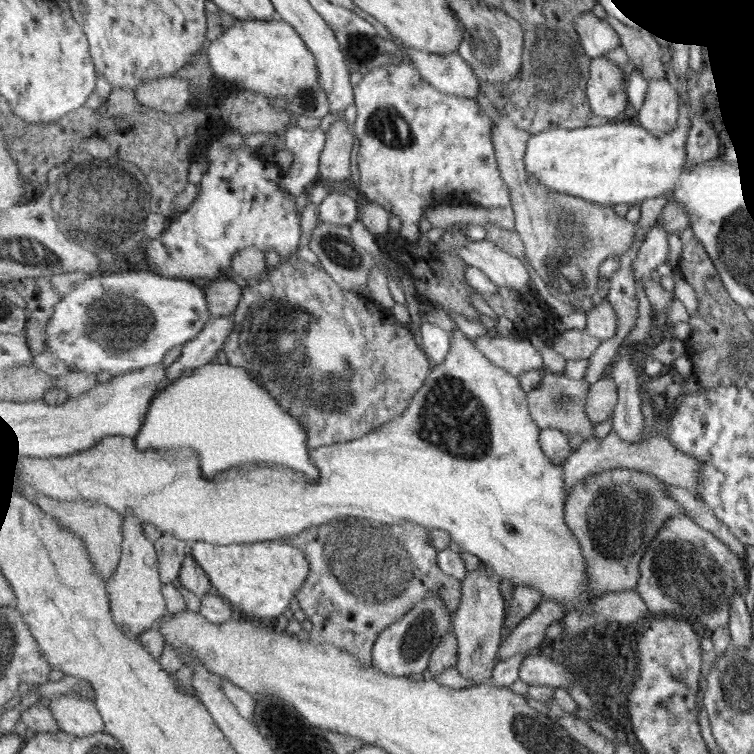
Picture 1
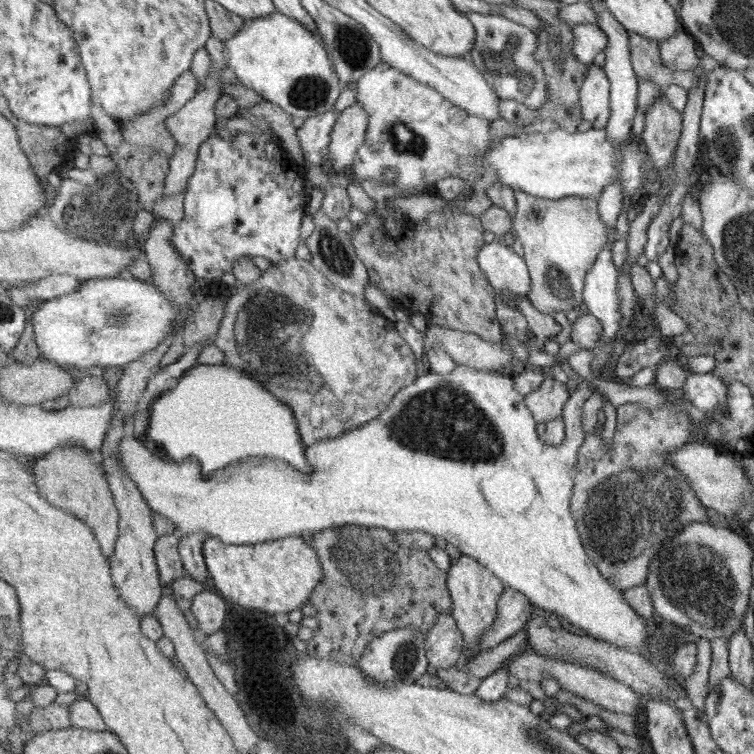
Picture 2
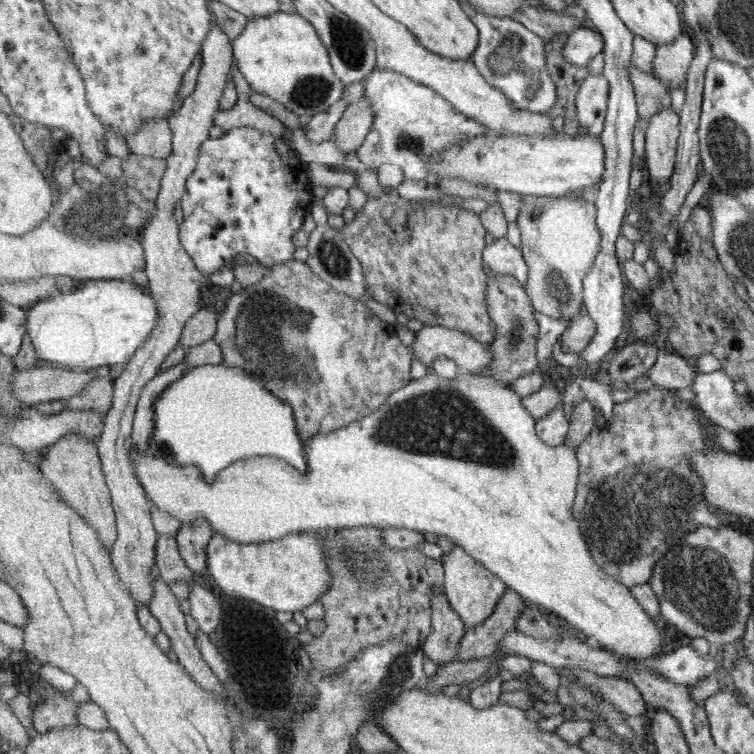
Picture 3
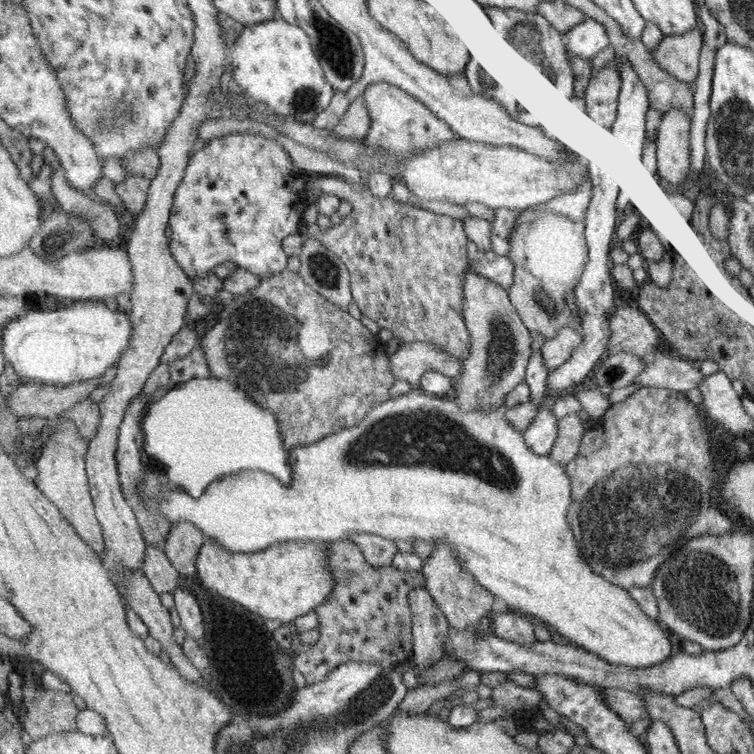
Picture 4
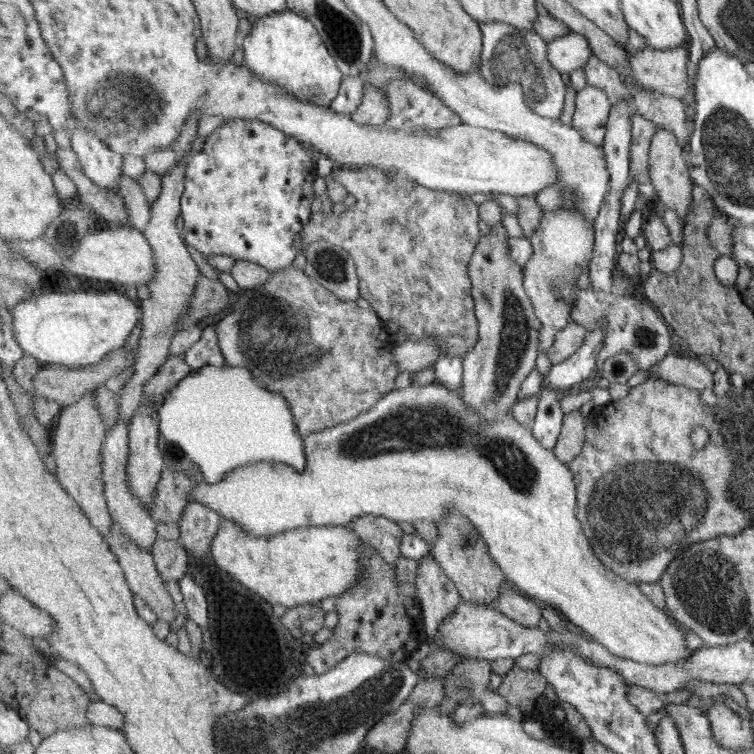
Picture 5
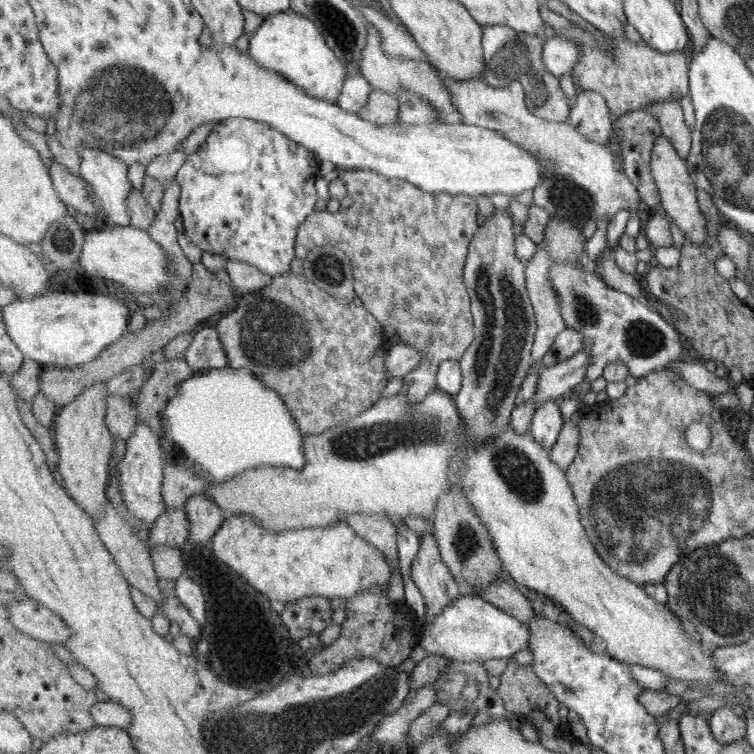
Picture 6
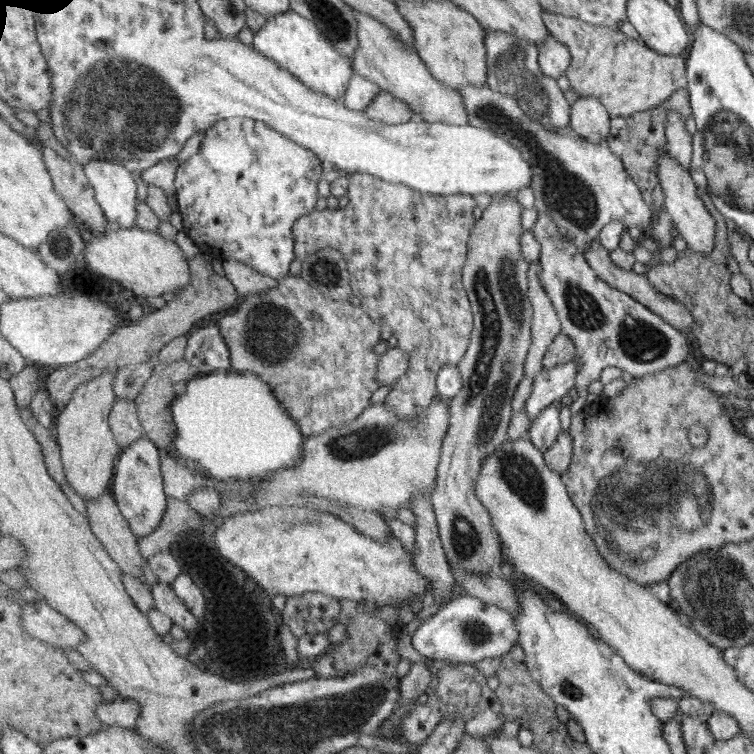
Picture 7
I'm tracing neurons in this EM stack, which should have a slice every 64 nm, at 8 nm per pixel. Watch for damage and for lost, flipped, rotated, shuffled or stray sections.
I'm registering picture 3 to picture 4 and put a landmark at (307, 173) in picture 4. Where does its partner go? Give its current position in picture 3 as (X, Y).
(315, 166)

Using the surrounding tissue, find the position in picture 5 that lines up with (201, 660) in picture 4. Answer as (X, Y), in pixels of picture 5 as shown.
(209, 652)

